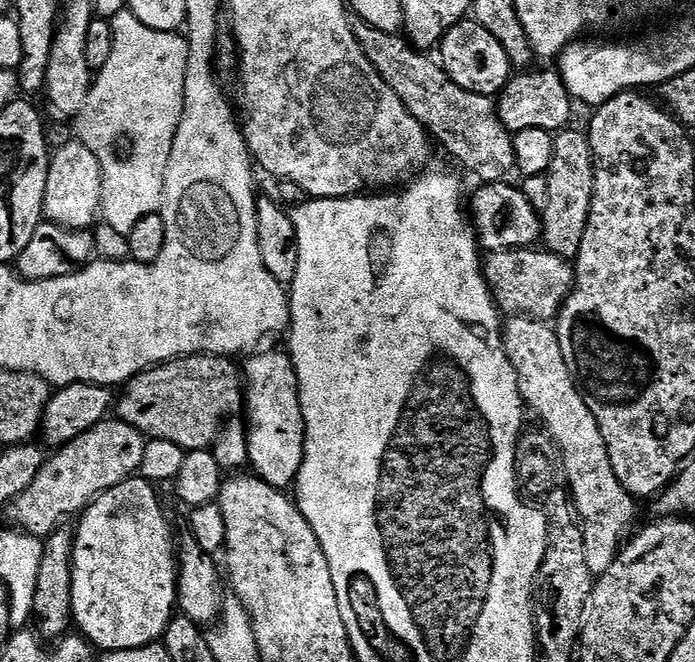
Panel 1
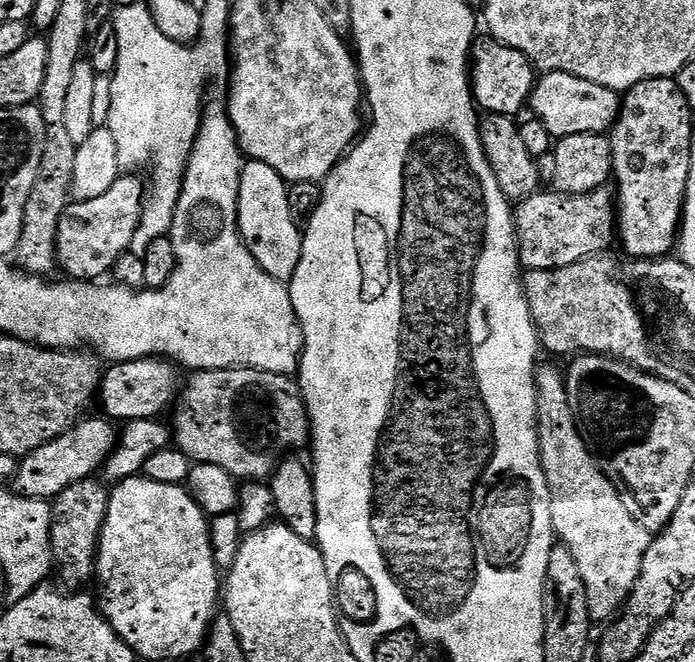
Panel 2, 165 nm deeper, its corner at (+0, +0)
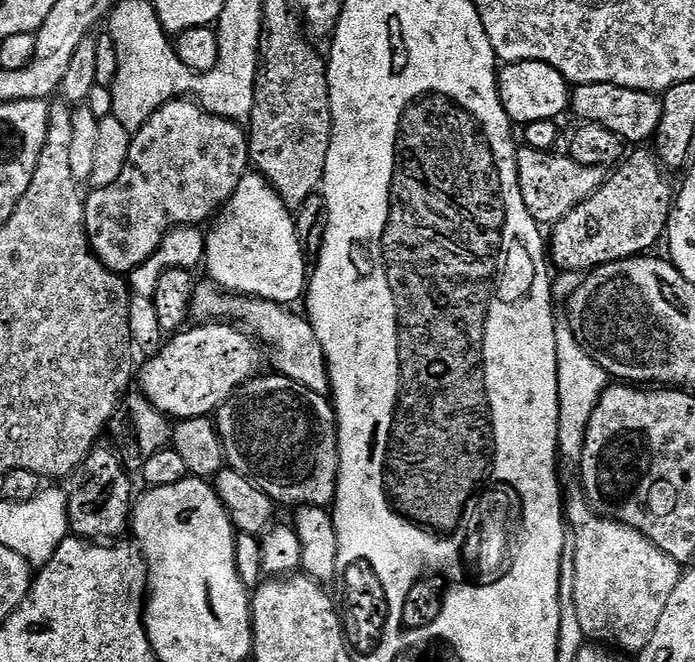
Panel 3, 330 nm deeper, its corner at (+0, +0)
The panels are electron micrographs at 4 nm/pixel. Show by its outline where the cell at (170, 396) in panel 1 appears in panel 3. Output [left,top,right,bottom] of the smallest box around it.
[214,374,340,508]

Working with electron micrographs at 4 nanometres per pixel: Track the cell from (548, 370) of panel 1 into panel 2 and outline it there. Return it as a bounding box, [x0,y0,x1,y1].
[536,366,654,622]

